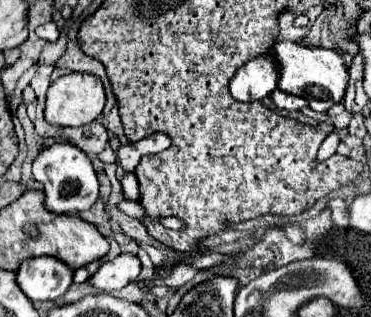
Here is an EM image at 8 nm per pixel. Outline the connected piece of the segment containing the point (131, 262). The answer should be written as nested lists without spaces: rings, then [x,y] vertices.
[[[120,254],[118,258],[104,262],[94,276],[90,276],[90,284],[98,290],[98,292],[112,292],[112,290],[120,290],[126,284],[134,282],[136,276],[140,274],[140,262],[136,256],[130,254]]]

